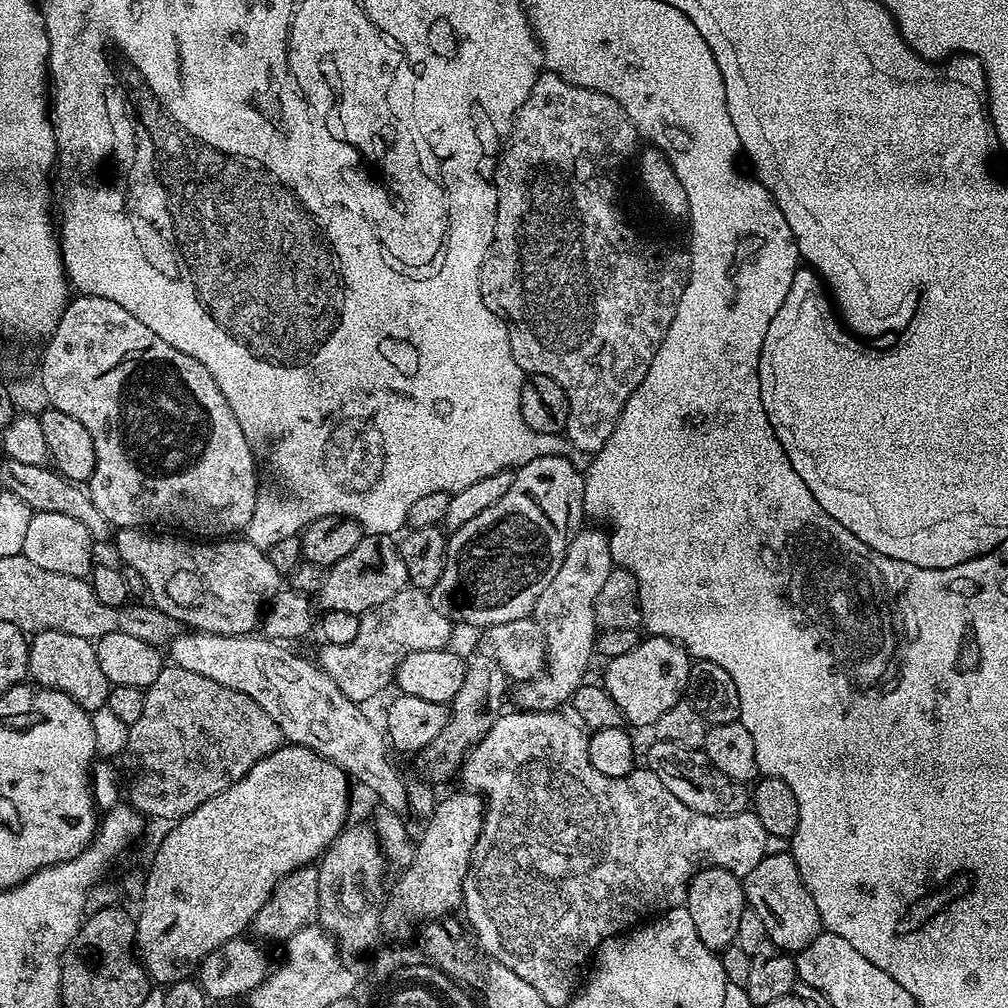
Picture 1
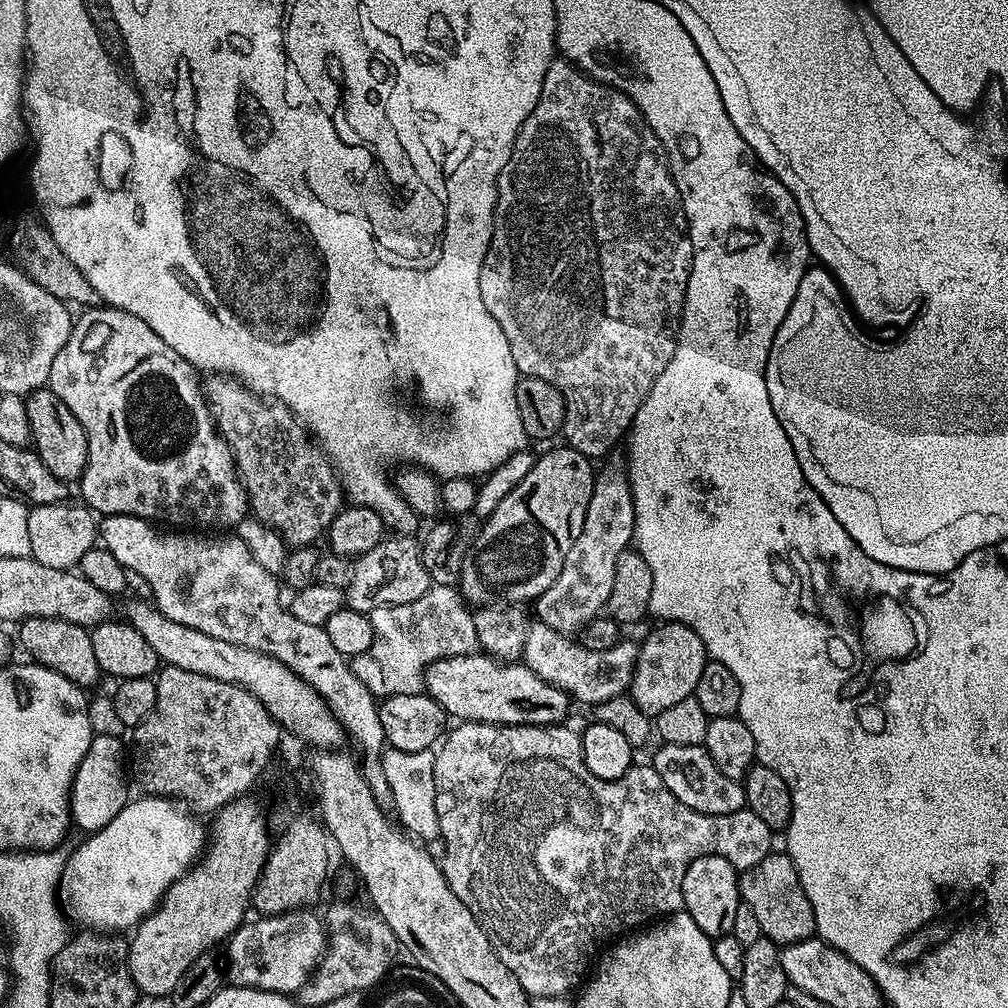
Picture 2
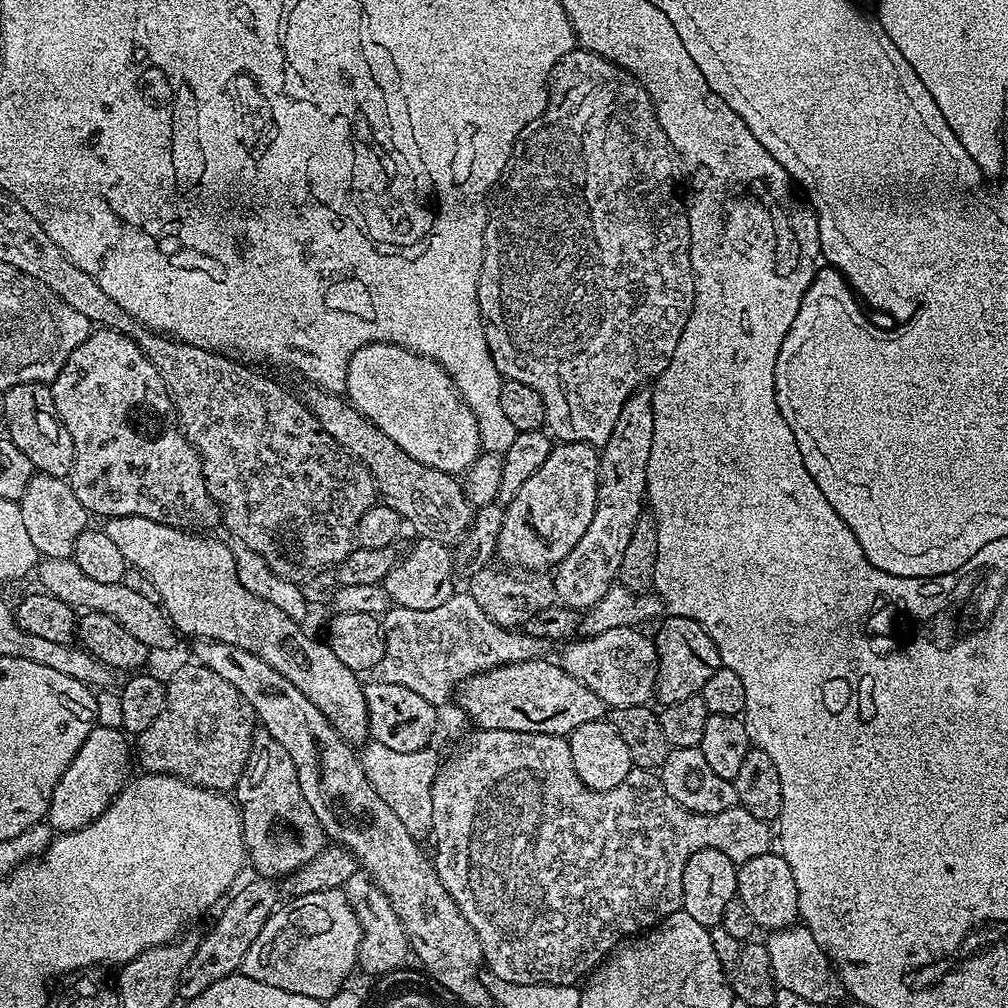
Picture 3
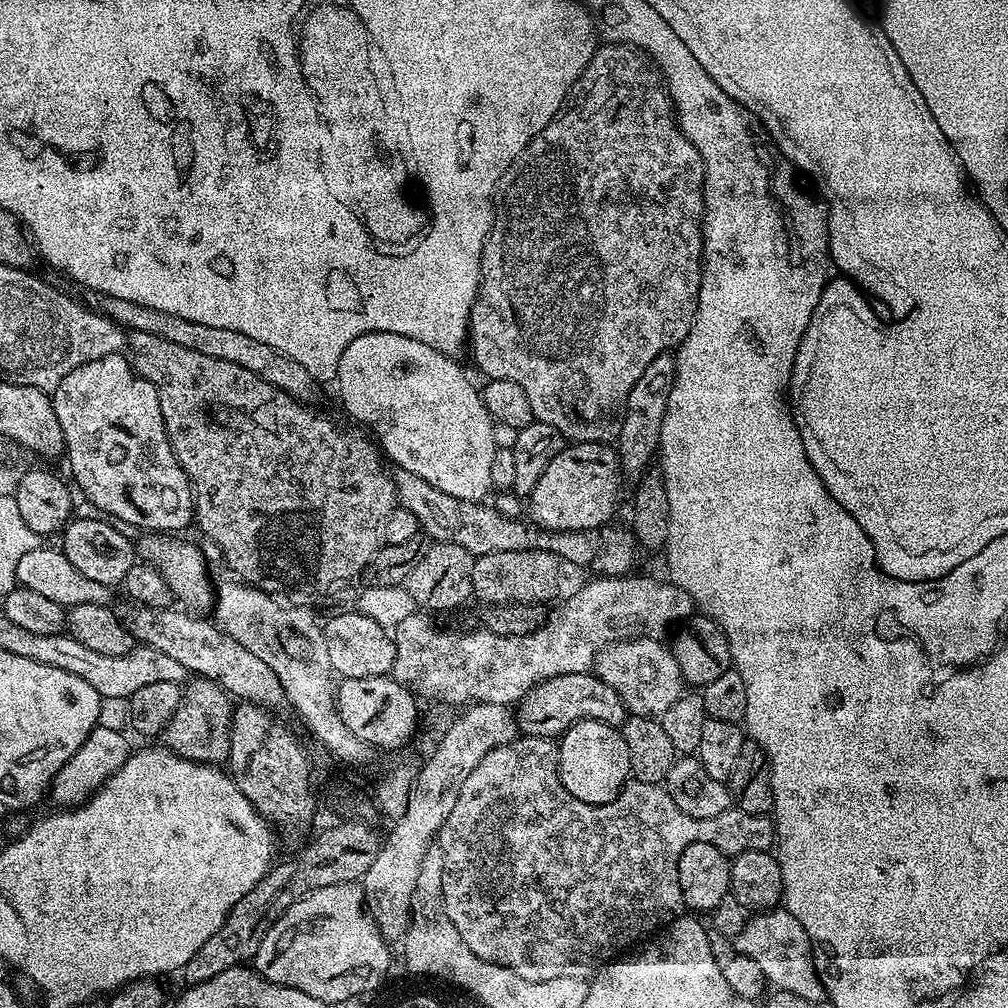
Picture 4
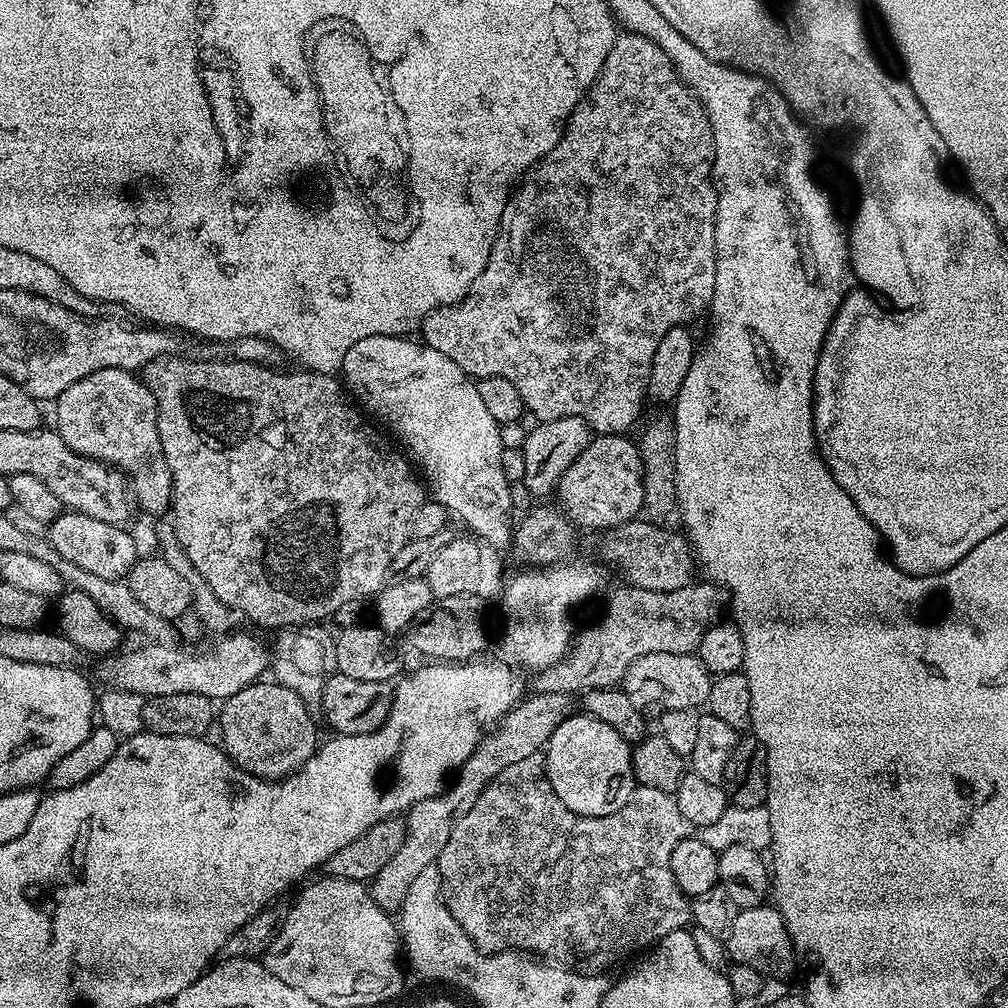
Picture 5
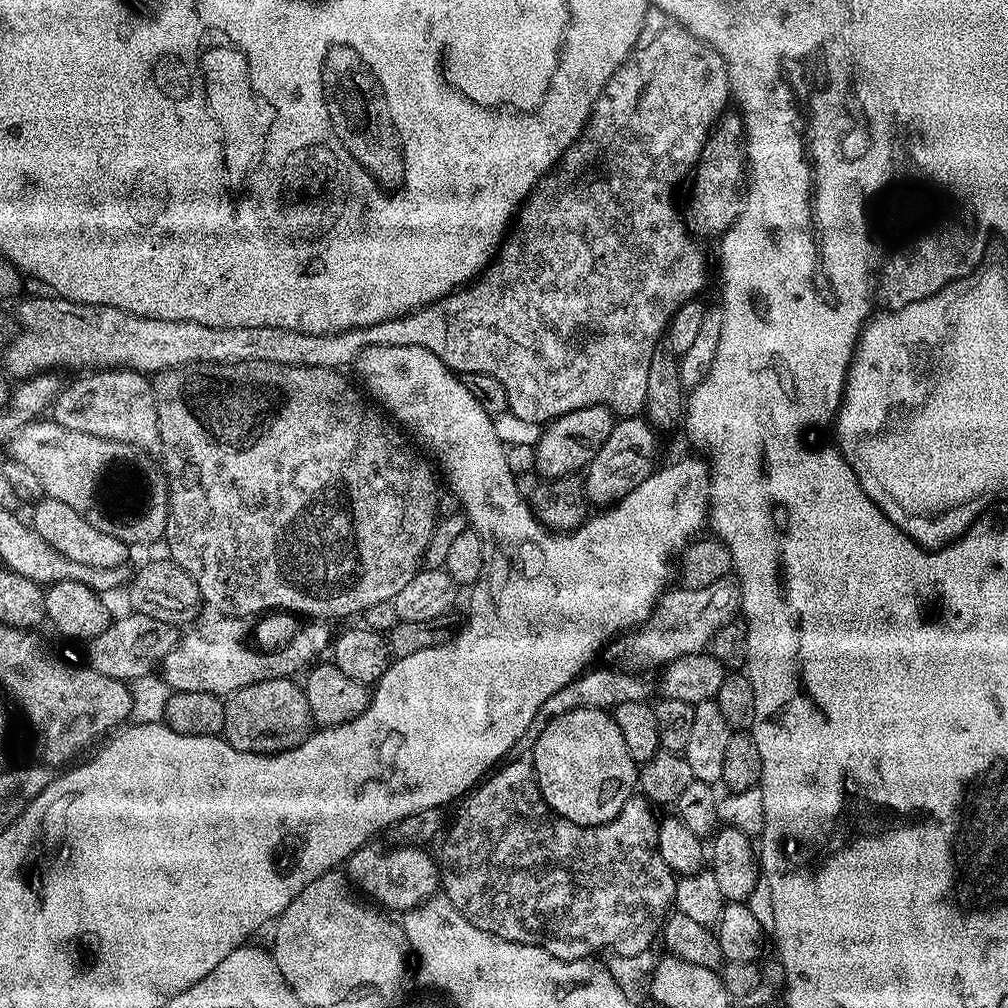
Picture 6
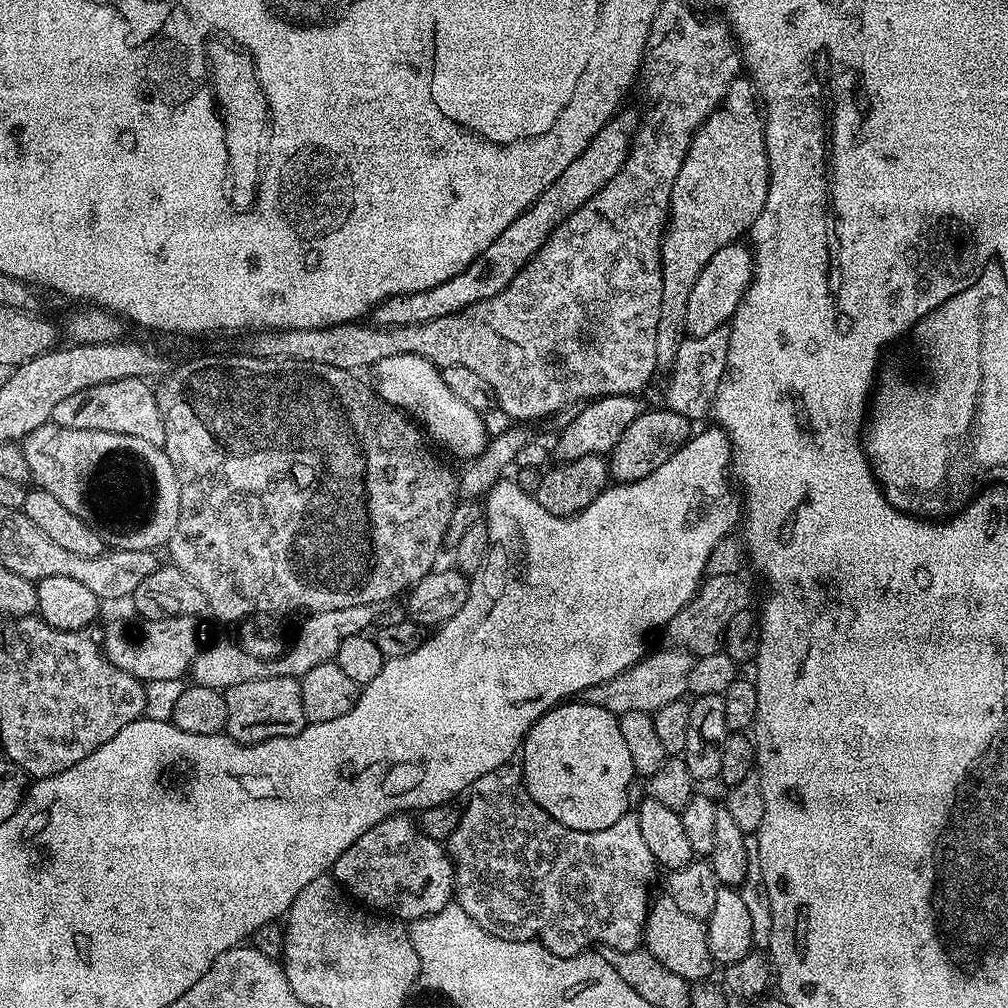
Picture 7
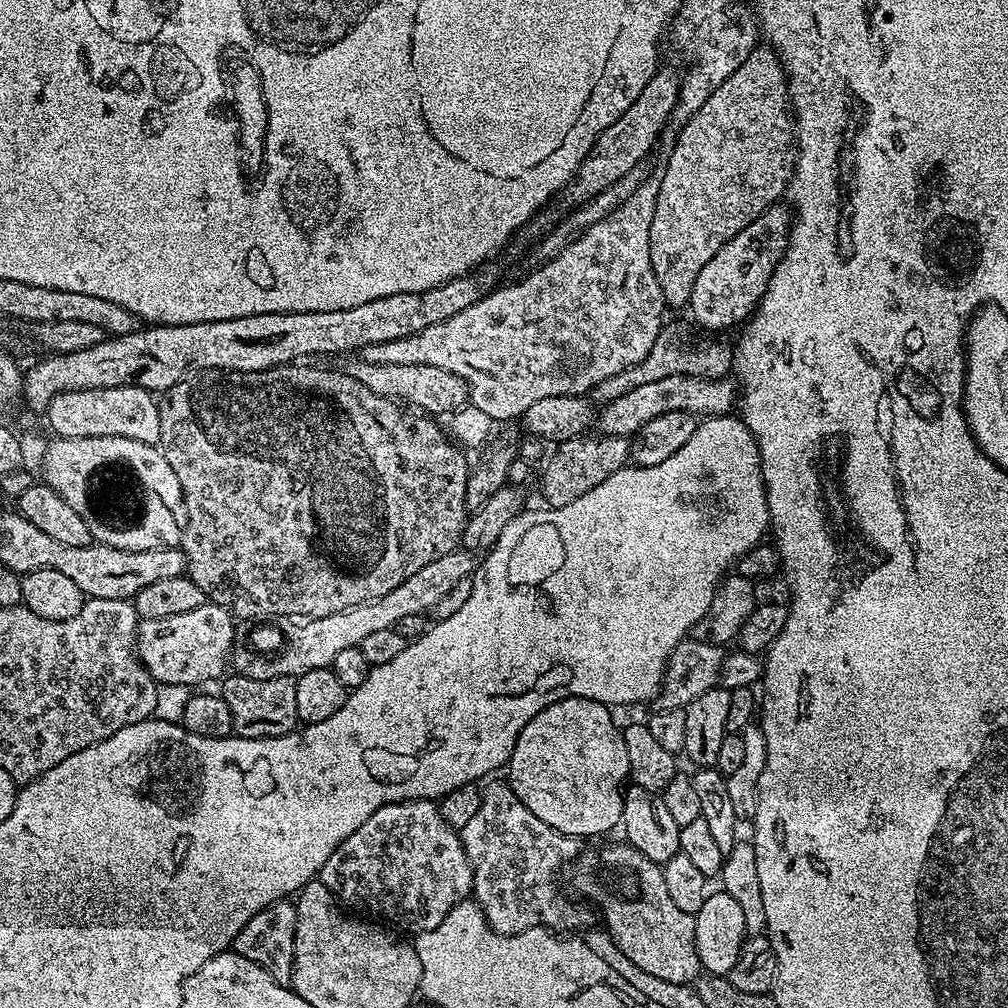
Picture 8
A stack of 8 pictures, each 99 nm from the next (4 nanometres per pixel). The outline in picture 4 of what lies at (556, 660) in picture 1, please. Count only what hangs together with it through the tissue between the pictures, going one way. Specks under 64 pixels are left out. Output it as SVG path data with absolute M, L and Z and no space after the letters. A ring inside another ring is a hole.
M671 351L662 353L646 370L642 370L642 378L634 382L634 390L624 403L624 411L620 418L620 431L614 437L614 447L620 462L621 473L635 482L644 475L648 464L653 463L660 446L660 435L662 434L662 418L666 418L666 402L670 390L674 386L676 377L676 357Z

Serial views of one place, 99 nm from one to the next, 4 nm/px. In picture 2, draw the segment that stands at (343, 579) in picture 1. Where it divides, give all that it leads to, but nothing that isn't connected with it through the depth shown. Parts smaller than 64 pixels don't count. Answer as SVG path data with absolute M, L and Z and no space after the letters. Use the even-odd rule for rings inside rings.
M392 534L380 540L374 550L366 550L366 554L355 557L352 577L346 589L347 607L371 613L374 608L414 602L428 592L433 580L424 565L421 541L412 539L416 538L408 534Z

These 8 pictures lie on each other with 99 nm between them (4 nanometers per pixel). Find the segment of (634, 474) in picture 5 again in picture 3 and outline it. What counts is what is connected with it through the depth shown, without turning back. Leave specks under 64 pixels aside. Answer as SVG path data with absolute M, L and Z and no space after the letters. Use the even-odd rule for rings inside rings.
M557 443L550 450L546 462L526 478L522 490L504 508L504 521L498 534L495 555L501 565L512 570L526 572L542 572L555 569L578 546L578 538L586 534L586 526L590 526L590 518L594 518L594 502L598 498L596 475L600 465L599 451L591 444Z

